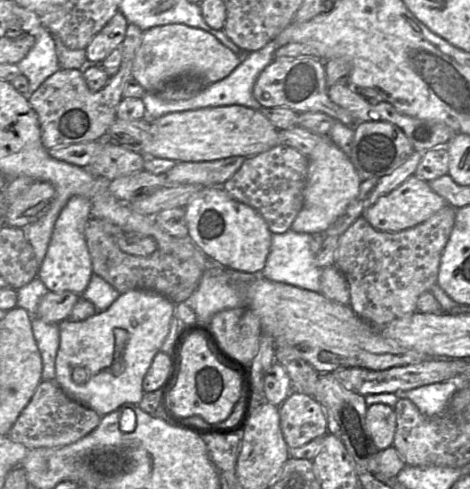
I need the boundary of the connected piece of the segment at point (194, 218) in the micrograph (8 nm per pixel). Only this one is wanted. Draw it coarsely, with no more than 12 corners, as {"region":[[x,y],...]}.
{"region":[[206,186],[185,206],[188,238],[222,267],[261,274],[265,219]]}

